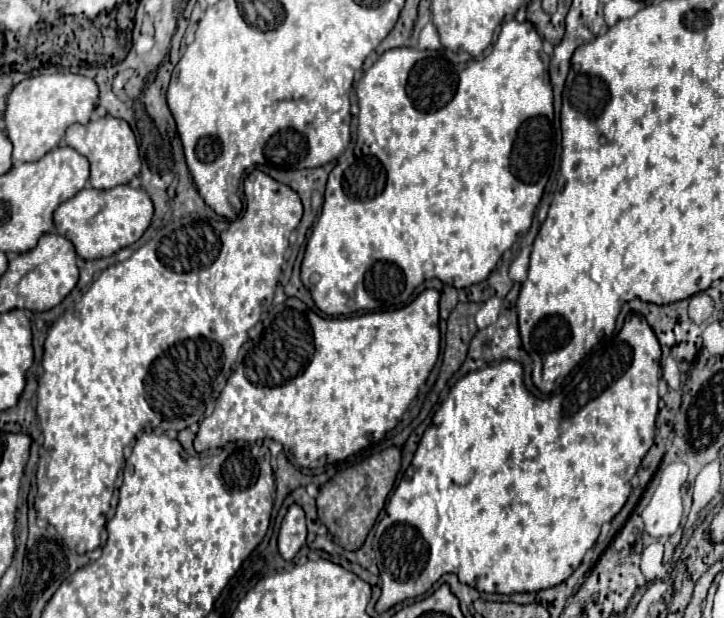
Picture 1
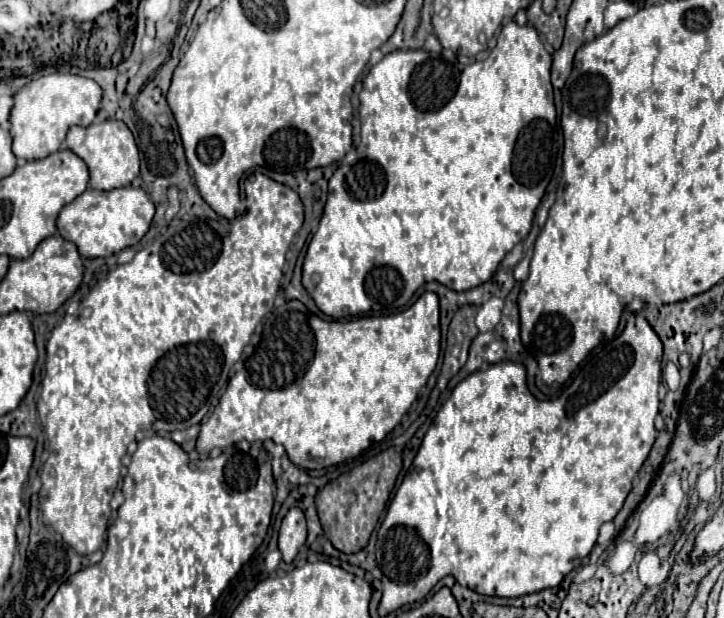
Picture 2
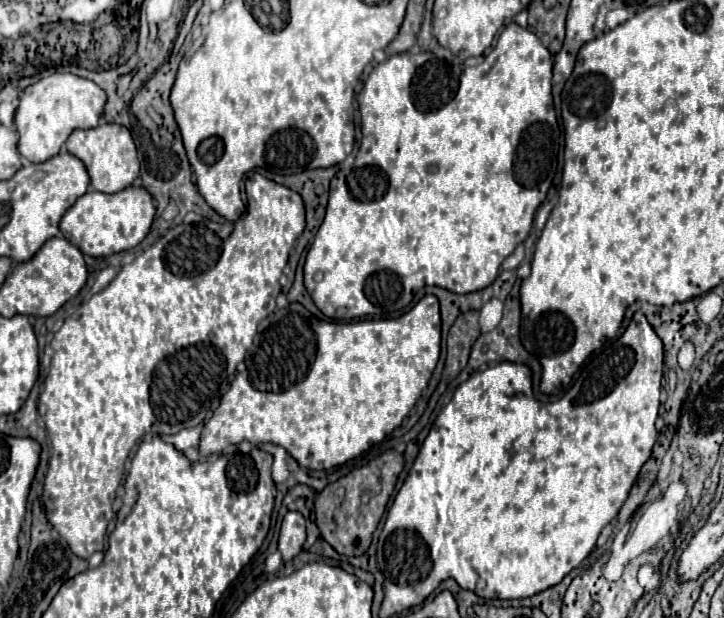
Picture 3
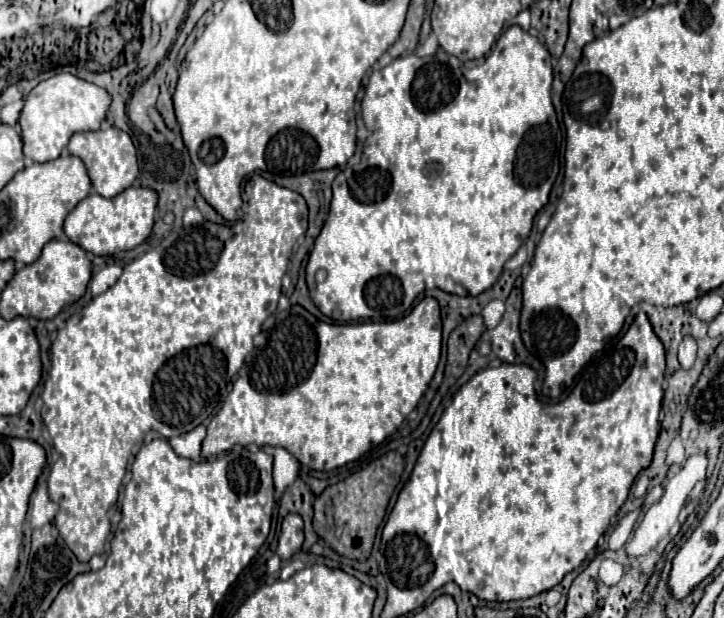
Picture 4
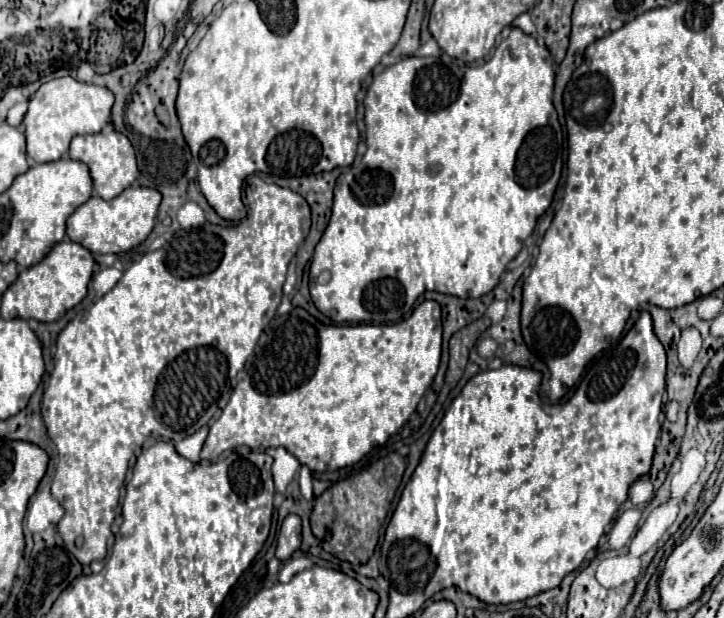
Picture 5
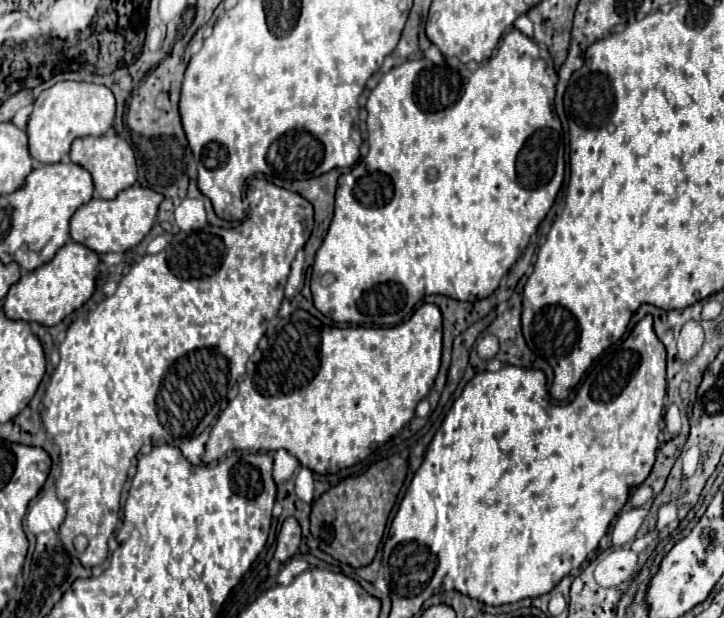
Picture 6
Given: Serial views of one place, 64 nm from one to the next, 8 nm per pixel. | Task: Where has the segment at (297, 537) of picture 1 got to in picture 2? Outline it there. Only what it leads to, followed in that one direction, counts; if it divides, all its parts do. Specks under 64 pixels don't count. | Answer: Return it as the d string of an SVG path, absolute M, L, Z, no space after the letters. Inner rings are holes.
M300 508L288 510L288 514L282 520L280 534L278 534L278 548L282 552L282 558L286 564L294 560L300 546L306 542L306 520L304 512Z

